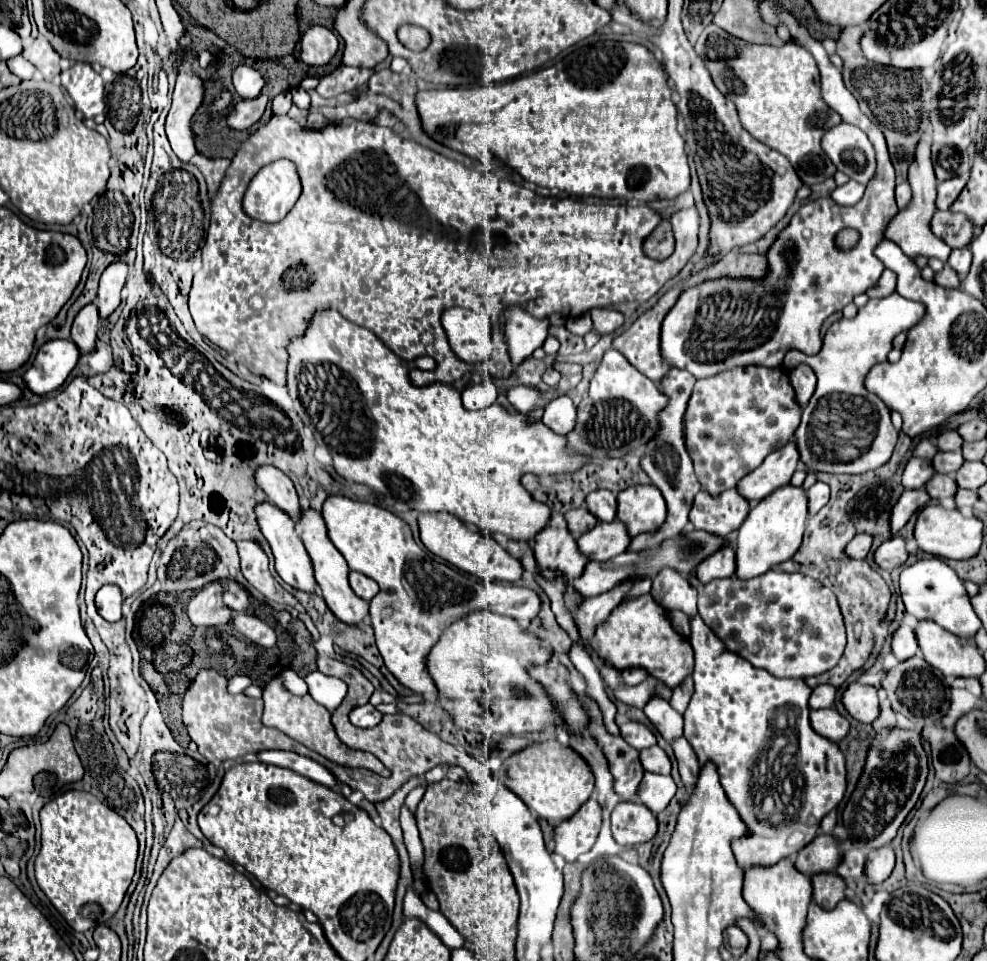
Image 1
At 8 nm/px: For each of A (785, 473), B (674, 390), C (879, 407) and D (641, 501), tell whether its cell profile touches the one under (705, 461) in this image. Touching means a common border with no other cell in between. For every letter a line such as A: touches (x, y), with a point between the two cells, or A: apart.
A: touches (761, 462)
B: touches (692, 464)
C: touches (799, 423)
D: apart

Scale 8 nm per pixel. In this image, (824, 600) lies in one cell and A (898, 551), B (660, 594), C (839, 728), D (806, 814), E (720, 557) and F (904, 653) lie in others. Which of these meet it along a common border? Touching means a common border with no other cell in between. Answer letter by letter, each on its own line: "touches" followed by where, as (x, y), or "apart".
A: apart
B: touches (696, 599)
C: apart
D: touches (741, 656)
E: touches (717, 578)
F: apart

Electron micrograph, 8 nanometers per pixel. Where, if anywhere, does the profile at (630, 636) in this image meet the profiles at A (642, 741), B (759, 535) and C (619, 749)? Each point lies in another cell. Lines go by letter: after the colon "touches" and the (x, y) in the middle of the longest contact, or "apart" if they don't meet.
A: apart
B: apart
C: apart

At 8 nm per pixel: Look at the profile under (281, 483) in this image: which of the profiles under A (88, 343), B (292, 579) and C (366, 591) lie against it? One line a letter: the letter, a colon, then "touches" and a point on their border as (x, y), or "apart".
A: apart
B: touches (282, 510)
C: apart

